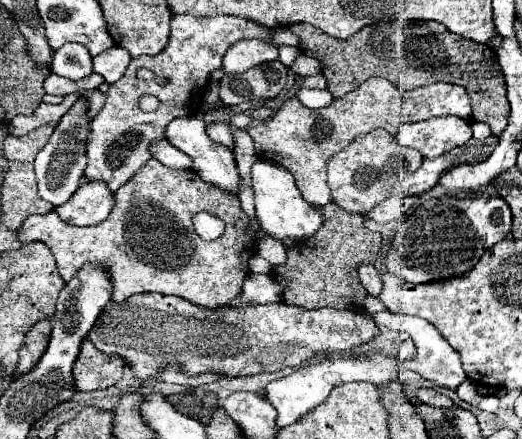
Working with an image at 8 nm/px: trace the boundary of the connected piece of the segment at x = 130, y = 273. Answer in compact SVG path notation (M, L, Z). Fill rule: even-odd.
M149 160L127 184L123 184L123 188L119 188L117 192L115 192L115 206L113 206L113 210L111 210L111 214L107 216L107 220L103 220L101 224L95 224L95 226L85 226L85 228L77 228L77 226L71 226L71 224L65 224L61 218L59 218L59 214L53 210L53 212L49 212L49 214L35 214L35 216L27 216L27 220L23 220L23 224L21 224L21 228L19 228L19 232L17 232L17 238L19 238L19 242L21 244L29 244L29 242L43 242L49 250L51 250L51 254L55 256L55 260L57 260L57 268L59 268L59 274L61 274L61 278L67 282L85 262L103 262L105 266L109 266L109 270L111 270L111 280L113 280L113 300L115 302L123 302L123 300L127 300L129 296L133 296L133 294L141 294L141 292L159 292L159 294L177 294L177 296L181 296L181 298L185 298L185 300L189 300L189 302L193 302L193 304L199 304L199 306L207 306L207 308L219 308L219 306L225 306L225 304L229 304L231 300L237 300L239 296L241 296L241 286L243 286L243 280L245 280L245 276L247 276L247 272L249 272L249 268L247 268L247 262L249 262L249 258L255 254L255 242L253 242L253 238L251 238L251 234L249 232L245 232L245 228L247 228L247 216L243 214L243 210L241 210L241 204L239 204L239 200L235 198L235 196L229 196L227 192L221 192L219 188L215 188L215 186L211 186L211 184L207 184L207 182L203 182L201 180L201 176L197 174L197 172L193 172L193 170L173 170L173 168L167 168L167 166L163 166L161 162L157 162L157 160ZM199 212L209 212L209 214L213 214L213 216L219 216L221 220L225 220L225 232L219 236L219 240L211 240L211 242L205 242L195 230L193 230L193 216L195 214L199 214Z

